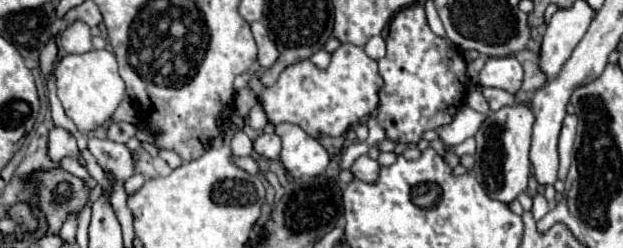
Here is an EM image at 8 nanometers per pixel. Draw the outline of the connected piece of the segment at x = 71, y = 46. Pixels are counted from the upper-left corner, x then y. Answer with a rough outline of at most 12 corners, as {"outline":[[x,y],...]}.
{"outline":[[73,21],[61,35],[65,53],[93,51],[91,29]]}

